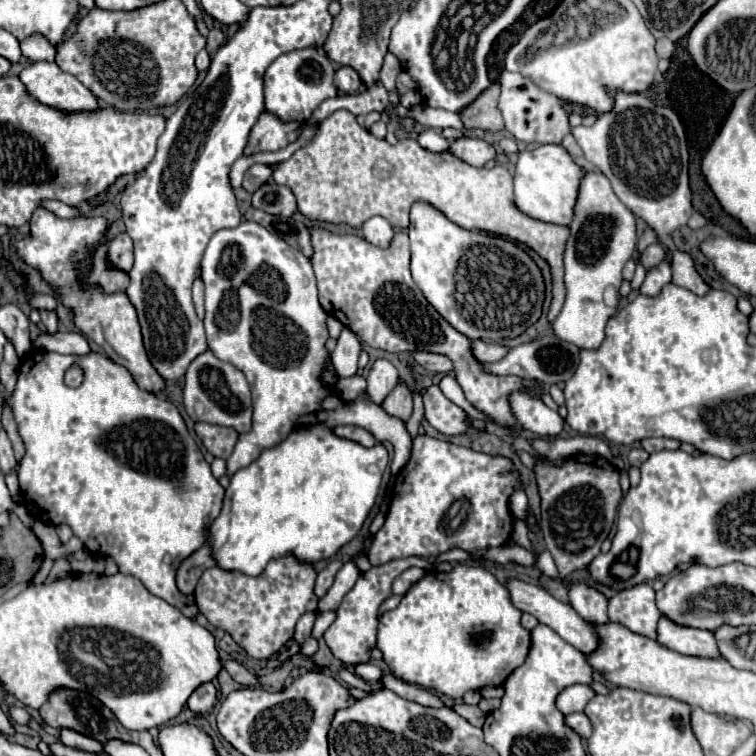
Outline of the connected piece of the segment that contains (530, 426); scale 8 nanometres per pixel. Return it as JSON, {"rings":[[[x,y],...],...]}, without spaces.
{"rings":[[[518,392],[510,396],[510,404],[518,418],[518,424],[524,430],[530,430],[542,438],[548,438],[548,436],[556,438],[564,430],[564,418],[558,412],[550,410],[542,400],[536,400],[524,392]]]}

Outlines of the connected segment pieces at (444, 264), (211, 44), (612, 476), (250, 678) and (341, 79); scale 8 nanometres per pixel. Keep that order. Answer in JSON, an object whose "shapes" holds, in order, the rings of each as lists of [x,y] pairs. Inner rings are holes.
{"shapes":[[[[416,202],[410,210],[410,228],[408,228],[408,234],[410,234],[410,252],[412,252],[412,258],[410,258],[410,272],[412,272],[412,278],[414,282],[418,284],[418,288],[422,290],[424,298],[438,310],[438,314],[448,322],[452,324],[460,334],[468,336],[470,340],[486,340],[486,342],[500,342],[500,340],[508,340],[508,338],[516,338],[520,334],[524,334],[532,324],[538,322],[538,318],[542,316],[542,306],[544,306],[544,294],[546,294],[546,286],[544,286],[544,278],[542,278],[542,272],[540,268],[536,266],[536,262],[512,240],[506,240],[506,238],[500,238],[500,236],[494,236],[494,234],[488,234],[488,232],[468,232],[460,226],[456,226],[454,222],[450,222],[442,212],[438,212],[436,208],[432,208],[430,204],[426,202]],[[456,274],[462,274],[462,286],[458,284],[458,278]]],[[[212,28],[212,30],[210,30],[210,34],[206,36],[206,40],[208,40],[206,50],[208,50],[210,54],[214,54],[214,52],[218,50],[218,46],[226,40],[226,36],[224,36],[224,32],[222,32],[220,28]]],[[[578,454],[566,460],[558,468],[536,466],[538,490],[542,496],[540,528],[546,542],[546,550],[552,554],[560,576],[568,578],[576,570],[584,570],[600,554],[602,542],[608,538],[614,524],[622,490],[618,482],[618,470],[600,456]]],[[[234,660],[223,661],[223,667],[243,687],[251,687],[257,683],[255,675]]],[[[342,66],[342,68],[336,72],[334,84],[336,84],[336,88],[338,88],[340,92],[346,92],[346,94],[356,94],[356,92],[360,92],[360,86],[362,86],[362,82],[360,82],[360,78],[358,78],[358,72],[352,70],[350,66]]]]}

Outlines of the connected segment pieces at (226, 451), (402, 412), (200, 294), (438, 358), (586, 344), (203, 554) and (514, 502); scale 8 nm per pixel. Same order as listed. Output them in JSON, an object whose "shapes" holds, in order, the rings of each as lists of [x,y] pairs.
{"shapes":[[[[204,422],[196,424],[196,434],[208,450],[205,452],[204,458],[209,464],[213,462],[214,456],[226,460],[232,454],[234,444],[238,440],[238,432],[234,428],[214,426],[214,424],[204,424]]],[[[402,378],[394,386],[394,390],[384,398],[382,408],[392,416],[402,418],[404,422],[410,418],[410,414],[412,414],[412,390]]],[[[200,268],[194,280],[194,306],[196,306],[196,314],[198,318],[204,318],[204,282],[200,278]]],[[[414,352],[414,358],[416,362],[430,370],[430,372],[436,372],[436,374],[448,374],[454,370],[454,364],[448,356],[442,356],[442,354],[432,354],[432,352]]],[[[586,170],[574,206],[574,218],[568,224],[570,236],[564,248],[564,284],[566,302],[554,320],[556,338],[576,344],[578,348],[596,350],[604,340],[604,326],[616,313],[622,268],[636,250],[636,218],[618,200],[610,180],[596,170]]],[[[202,546],[196,552],[192,552],[188,558],[184,558],[176,570],[176,586],[178,590],[188,596],[194,592],[196,582],[200,580],[202,572],[212,568],[216,562],[210,558],[210,546]]],[[[516,488],[512,492],[512,496],[510,496],[510,510],[512,510],[512,514],[518,516],[518,518],[522,518],[522,520],[526,520],[528,508],[530,508],[530,504],[528,504],[528,498],[526,498],[524,490]]]]}

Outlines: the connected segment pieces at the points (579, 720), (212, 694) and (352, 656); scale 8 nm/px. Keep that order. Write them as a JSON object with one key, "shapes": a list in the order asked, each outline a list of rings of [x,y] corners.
{"shapes":[[[[582,712],[568,714],[568,716],[564,718],[564,724],[566,724],[568,728],[572,728],[582,740],[586,740],[586,738],[590,736],[590,720],[588,720],[586,714],[582,714]]],[[[212,682],[200,684],[188,698],[188,708],[194,710],[196,714],[204,714],[204,716],[212,710],[214,704],[216,704],[216,688]]],[[[410,556],[410,558],[398,558],[398,560],[390,560],[386,564],[380,566],[372,566],[368,572],[362,572],[360,578],[356,580],[354,588],[342,598],[340,606],[336,608],[336,620],[332,622],[332,626],[324,632],[324,640],[328,644],[328,648],[332,650],[332,654],[342,660],[344,664],[356,666],[362,662],[370,662],[370,650],[376,646],[376,626],[378,626],[378,608],[380,604],[392,596],[392,580],[402,574],[406,568],[410,566],[418,566],[422,570],[432,570],[434,564],[426,558],[418,558],[418,556]]]]}

